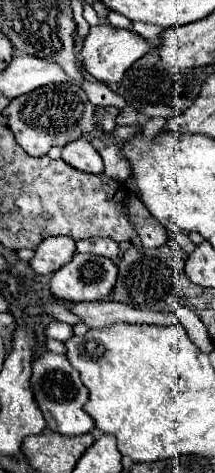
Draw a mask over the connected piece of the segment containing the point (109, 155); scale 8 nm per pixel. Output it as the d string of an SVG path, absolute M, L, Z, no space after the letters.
M114 144L104 146L100 150L100 156L104 160L104 174L106 176L112 176L112 178L122 180L122 182L130 176L130 164L118 146L114 146Z

